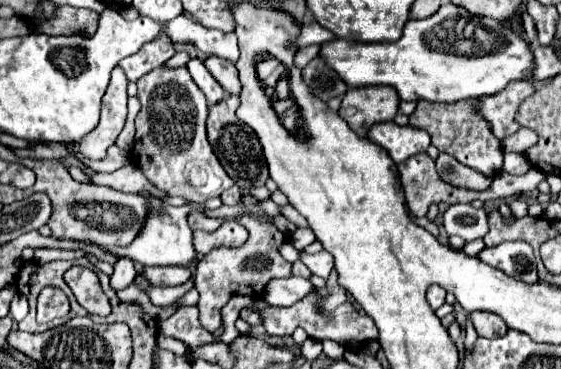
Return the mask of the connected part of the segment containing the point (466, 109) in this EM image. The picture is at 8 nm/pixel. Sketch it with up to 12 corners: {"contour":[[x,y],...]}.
{"contour":[[478,99],[418,103],[410,125],[494,177],[504,151]]}

